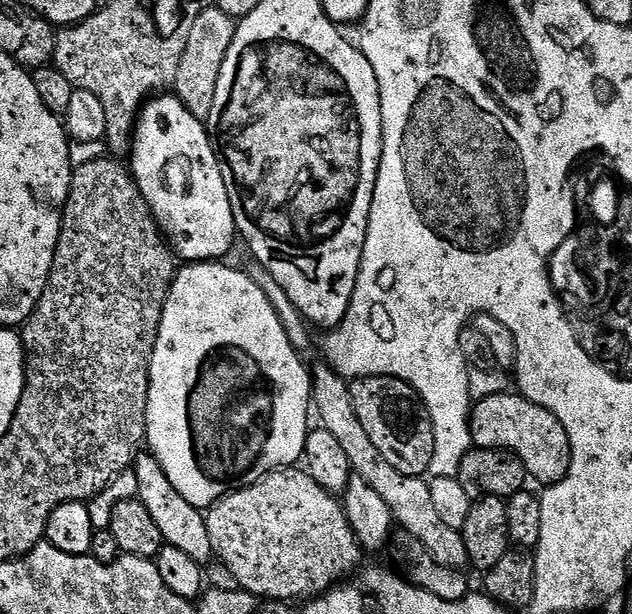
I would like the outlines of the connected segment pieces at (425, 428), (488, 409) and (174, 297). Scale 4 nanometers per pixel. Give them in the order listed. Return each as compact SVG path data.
M360 374L349 383L350 398L354 398L354 414L370 434L370 442L378 446L378 454L407 476L423 477L430 473L430 458L434 458L434 426L424 400L394 374Z
M511 391L475 401L472 408L472 444L478 448L503 448L516 453L528 470L533 481L541 480L541 485L557 484L568 476L572 461L570 438L550 410L530 402L523 394L512 396Z
M192 262L192 263L189 263L189 264L188 264L188 265L187 265L187 266L184 266L184 267L181 267L181 268L180 268L180 269L179 269L179 271L177 271L177 273L176 273L176 279L175 279L175 280L173 280L173 281L172 281L172 289L171 289L171 290L170 290L170 294L169 294L169 295L168 295L168 300L167 300L167 301L166 301L166 303L165 303L165 304L164 304L164 313L163 313L163 314L162 314L162 322L161 322L161 323L160 323L160 329L159 329L159 330L158 330L158 338L157 338L157 339L156 339L156 345L155 345L155 346L154 346L154 354L153 354L153 355L152 355L152 365L151 365L151 366L150 366L150 382L149 382L149 383L148 383L148 405L147 405L147 406L146 406L146 444L147 444L147 447L148 447L148 448L149 448L149 449L150 449L150 448L151 448L151 447L152 447L152 452L153 452L153 454L154 454L154 455L156 455L156 460L157 460L157 461L156 461L156 460L155 460L155 463L156 463L156 464L157 464L157 465L158 465L158 467L159 467L159 468L161 468L161 469L162 469L162 470L166 470L166 478L170 478L170 482L174 482L174 490L178 490L178 494L182 494L182 498L186 498L186 502L190 502L190 506L194 506L194 507L195 507L195 508L198 508L198 509L201 509L201 510L207 510L207 509L209 509L209 508L211 508L211 507L212 507L212 505L214 505L214 504L216 504L216 503L217 503L217 502L218 502L218 501L219 501L219 500L221 500L221 499L222 499L222 497L224 497L224 496L226 496L226 495L228 495L228 493L229 493L229 492L231 492L231 491L233 491L233 490L235 490L235 489L238 489L238 488L246 488L246 487L248 487L248 485L249 485L249 484L257 484L257 483L258 483L258 482L259 482L259 481L260 481L260 479L261 479L261 478L263 478L263 477L264 477L264 476L269 476L269 475L270 475L270 473L272 473L272 472L278 472L278 471L281 471L281 470L283 470L283 469L286 469L286 468L290 468L290 467L293 467L293 465L295 465L295 464L296 464L296 463L297 463L297 462L296 462L296 461L295 461L295 460L296 460L296 459L298 459L298 461L299 461L299 460L300 460L300 459L301 459L301 457L303 457L303 455L304 455L304 447L305 447L305 446L306 446L306 440L307 440L307 436L308 436L308 434L309 434L309 431L310 431L310 424L308 424L308 412L309 412L309 416L310 416L310 409L311 409L311 408L312 408L312 374L311 374L311 371L310 371L310 368L309 368L309 365L307 365L307 366L306 366L306 365L304 365L304 364L303 364L303 362L302 362L302 361L300 361L300 358L302 358L302 356L301 356L301 353L300 353L300 352L299 352L299 351L297 351L297 350L296 350L296 348L295 348L295 347L294 347L294 345L292 345L292 344L291 344L291 342L290 342L290 338L289 338L289 337L287 337L287 336L286 336L286 331L285 331L285 330L283 330L283 328L282 328L282 322L280 322L280 321L279 321L279 320L278 320L278 314L276 314L276 313L275 313L275 310L274 310L274 306L273 306L273 305L271 305L271 304L270 304L270 300L269 300L269 298L267 298L267 296L266 296L266 294L265 294L265 293L264 293L264 292L263 292L263 291L262 291L262 290L260 290L260 289L259 289L259 288L258 288L258 286L256 286L256 285L255 285L255 282L253 282L253 280L252 280L252 278L251 278L251 277L250 277L250 275L249 275L249 274L248 274L248 272L247 272L247 271L244 271L244 270L241 270L241 272L239 272L239 270L238 270L238 269L236 269L236 268L227 268L227 266L226 266L226 265L227 265L227 263L224 263L224 262Z

